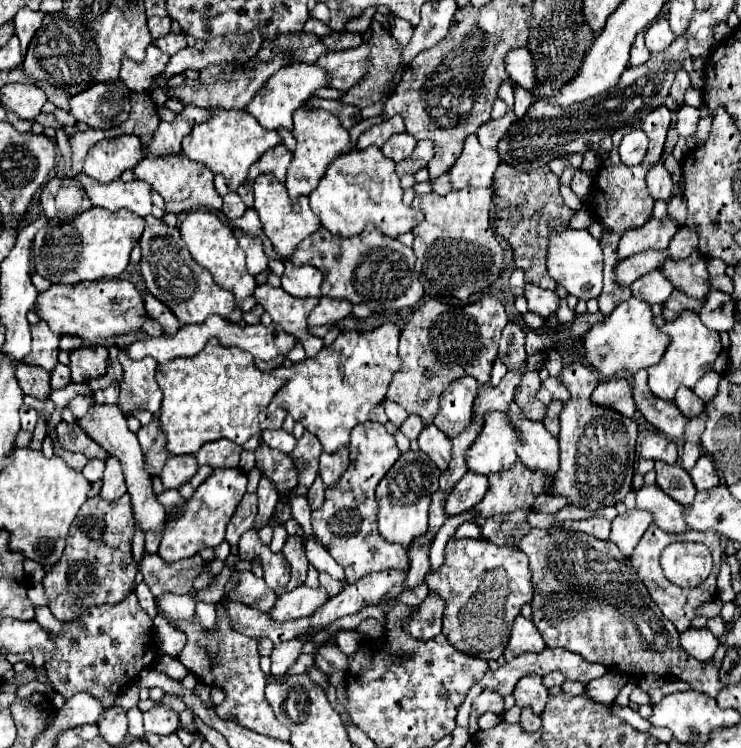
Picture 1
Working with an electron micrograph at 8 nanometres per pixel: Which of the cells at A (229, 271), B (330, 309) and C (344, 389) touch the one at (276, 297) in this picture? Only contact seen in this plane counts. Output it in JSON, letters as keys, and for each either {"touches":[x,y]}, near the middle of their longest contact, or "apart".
{"A":{"touches":[253,296]},"B":{"touches":[310,313]},"C":{"touches":[316,353]}}

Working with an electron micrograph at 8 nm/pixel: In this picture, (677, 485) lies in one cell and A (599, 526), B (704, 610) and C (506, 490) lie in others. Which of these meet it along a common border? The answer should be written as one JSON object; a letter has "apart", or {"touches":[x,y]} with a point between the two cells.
{"A":"apart","B":"apart","C":"apart"}

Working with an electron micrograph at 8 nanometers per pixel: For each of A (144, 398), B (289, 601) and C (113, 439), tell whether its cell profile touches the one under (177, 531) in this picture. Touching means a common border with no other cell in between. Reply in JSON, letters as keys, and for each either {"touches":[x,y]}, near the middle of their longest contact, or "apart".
{"A":"apart","B":"apart","C":{"touches":[164,524]}}

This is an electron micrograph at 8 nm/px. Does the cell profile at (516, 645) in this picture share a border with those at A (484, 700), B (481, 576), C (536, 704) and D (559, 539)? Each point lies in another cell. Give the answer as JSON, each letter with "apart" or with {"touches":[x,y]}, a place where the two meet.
{"A":"apart","B":{"touches":[510,633]},"C":"apart","D":{"touches":[539,632]}}

